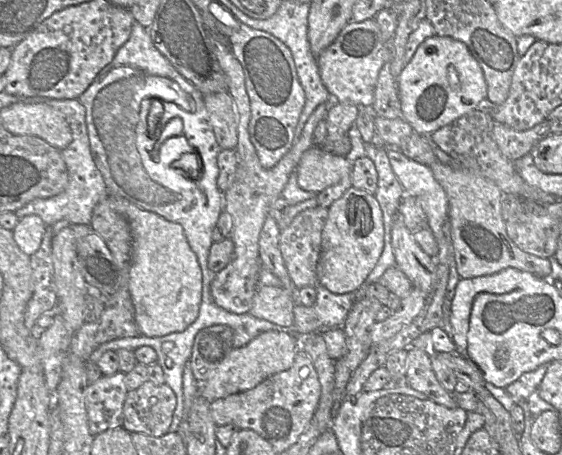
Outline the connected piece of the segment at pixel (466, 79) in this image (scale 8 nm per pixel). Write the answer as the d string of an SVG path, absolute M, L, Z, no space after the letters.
M435 35L419 45L397 78L397 88L402 118L421 135L431 135L488 99L481 66L464 42L448 36Z

